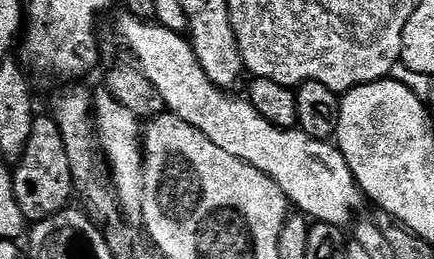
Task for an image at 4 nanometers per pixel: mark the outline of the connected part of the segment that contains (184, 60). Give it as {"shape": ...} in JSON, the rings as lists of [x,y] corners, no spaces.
{"shape":[[[121,18],[120,34],[136,57],[135,65],[158,88],[167,113],[186,120],[186,124],[194,124],[218,148],[270,176],[289,203],[312,222],[347,227],[352,210],[358,209],[366,198],[342,152],[331,141],[312,138],[299,128],[278,128],[257,112],[251,102],[243,97],[231,98],[229,91],[220,89],[202,72],[202,64],[198,64],[198,56],[194,56],[191,41],[184,34],[175,34],[156,22]]]}

